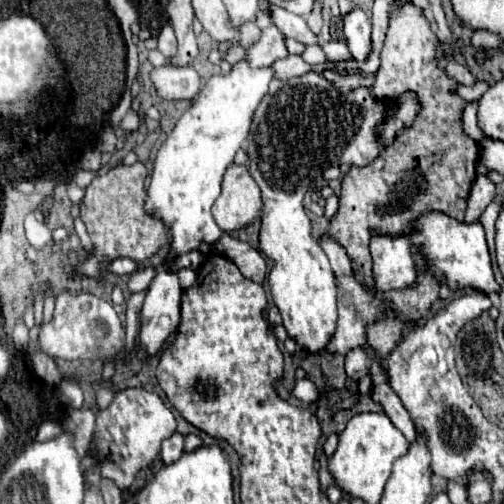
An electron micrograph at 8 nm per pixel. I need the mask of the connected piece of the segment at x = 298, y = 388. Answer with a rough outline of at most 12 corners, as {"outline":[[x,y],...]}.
{"outline":[[297,380],[293,396],[307,400],[313,394],[311,380]]}

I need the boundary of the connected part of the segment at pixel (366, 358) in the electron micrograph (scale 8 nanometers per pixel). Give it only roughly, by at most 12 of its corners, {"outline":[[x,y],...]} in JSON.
{"outline":[[363,348],[345,356],[345,372],[353,380],[369,374],[373,356]]}

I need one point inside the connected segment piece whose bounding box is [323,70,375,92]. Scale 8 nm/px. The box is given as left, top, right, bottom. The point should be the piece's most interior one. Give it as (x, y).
(344, 83)

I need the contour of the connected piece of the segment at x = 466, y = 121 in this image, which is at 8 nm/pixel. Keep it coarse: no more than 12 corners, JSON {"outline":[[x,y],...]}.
{"outline":[[463,108],[463,132],[475,142],[485,136],[477,112]]}

